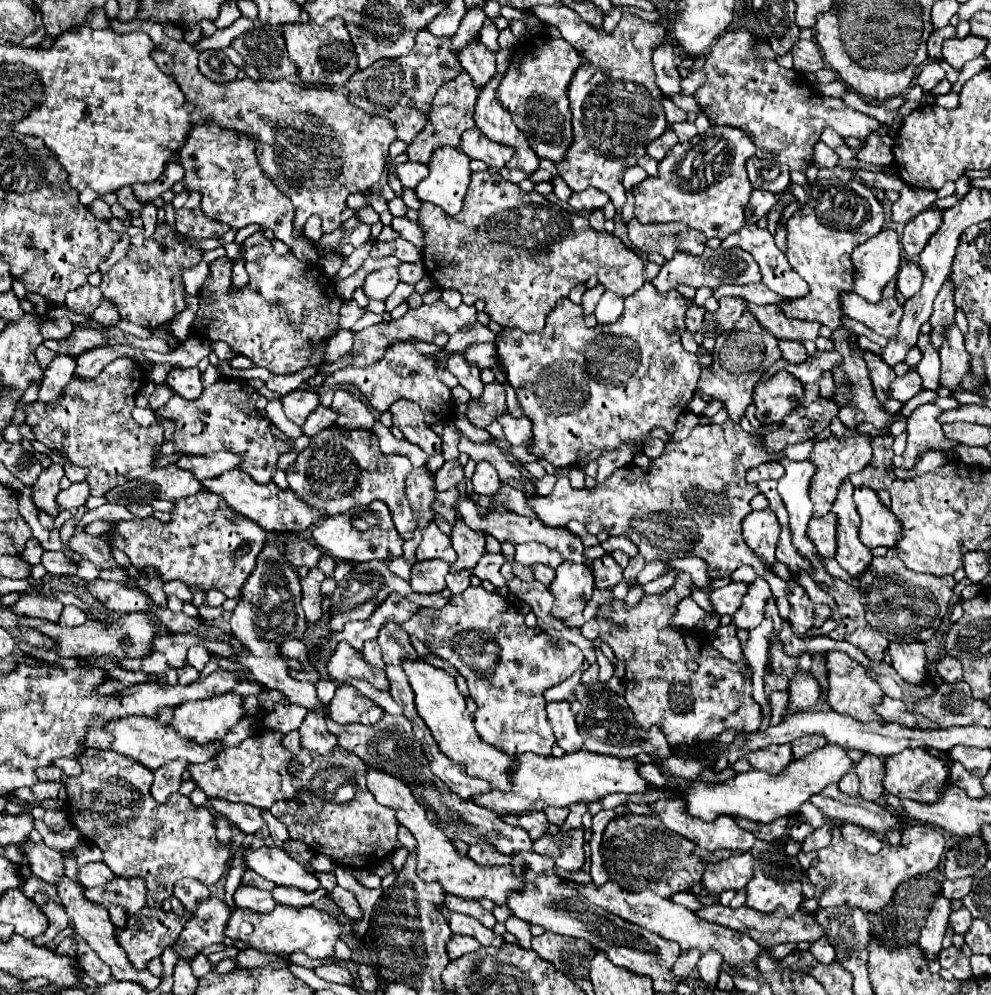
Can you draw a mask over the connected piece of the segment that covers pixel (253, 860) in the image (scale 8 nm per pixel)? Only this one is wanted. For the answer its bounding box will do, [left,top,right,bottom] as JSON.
[242,846,318,892]

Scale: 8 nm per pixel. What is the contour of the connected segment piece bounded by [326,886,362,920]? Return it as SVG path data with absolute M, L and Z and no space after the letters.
M334 886L334 890L328 892L326 898L330 898L342 910L342 914L348 916L350 920L362 918L362 910L360 910L360 906L356 902L356 896L352 892L348 892L348 890L340 888L340 886Z

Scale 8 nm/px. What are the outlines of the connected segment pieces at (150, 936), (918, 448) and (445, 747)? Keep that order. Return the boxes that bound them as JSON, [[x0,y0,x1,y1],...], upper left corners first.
[[118,908,183,968],[902,404,958,470],[404,660,516,792]]

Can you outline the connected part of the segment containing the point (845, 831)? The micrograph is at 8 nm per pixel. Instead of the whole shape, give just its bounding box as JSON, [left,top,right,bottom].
[842,824,882,850]

